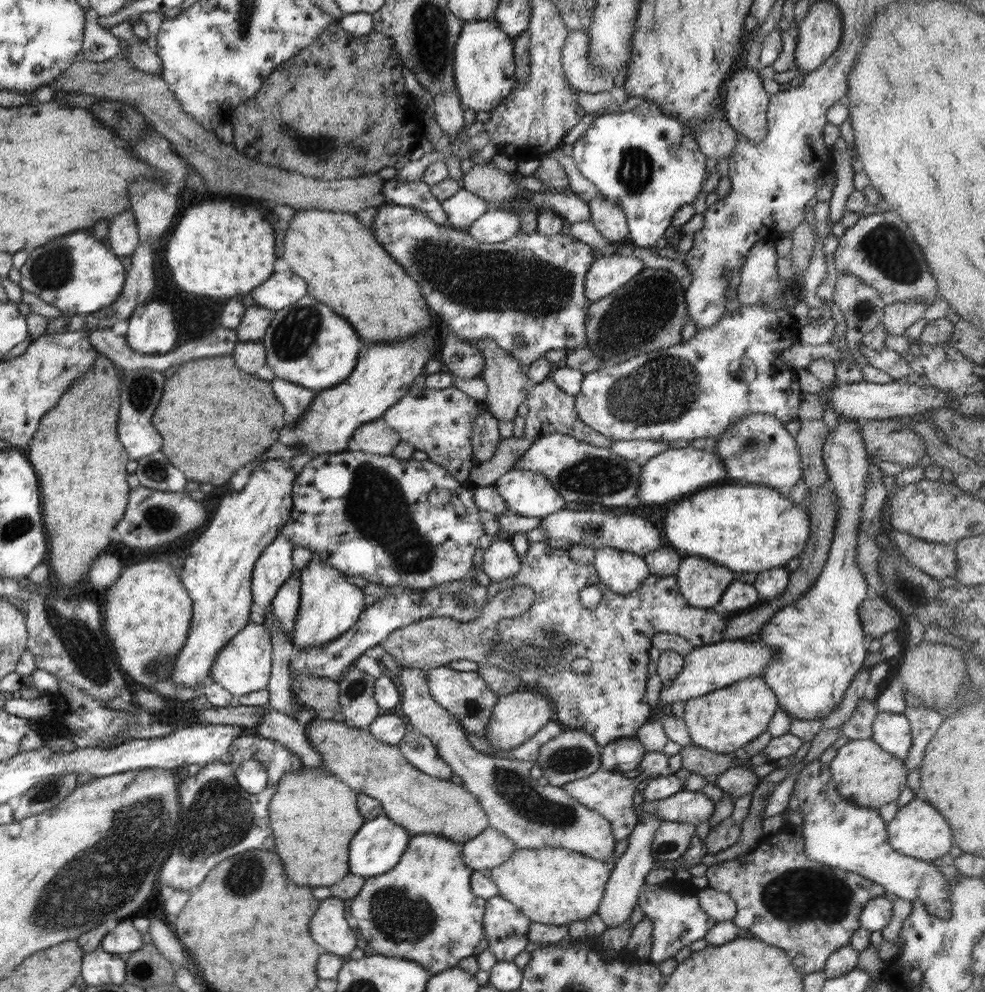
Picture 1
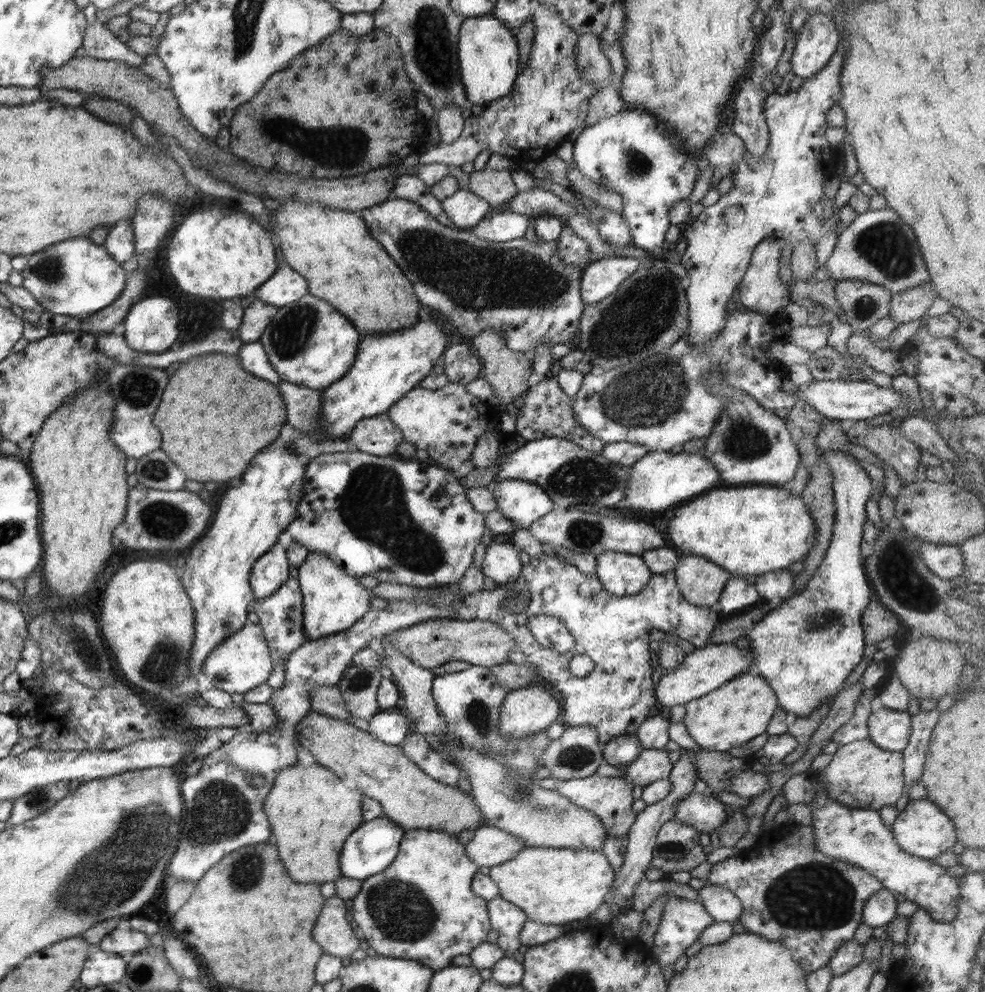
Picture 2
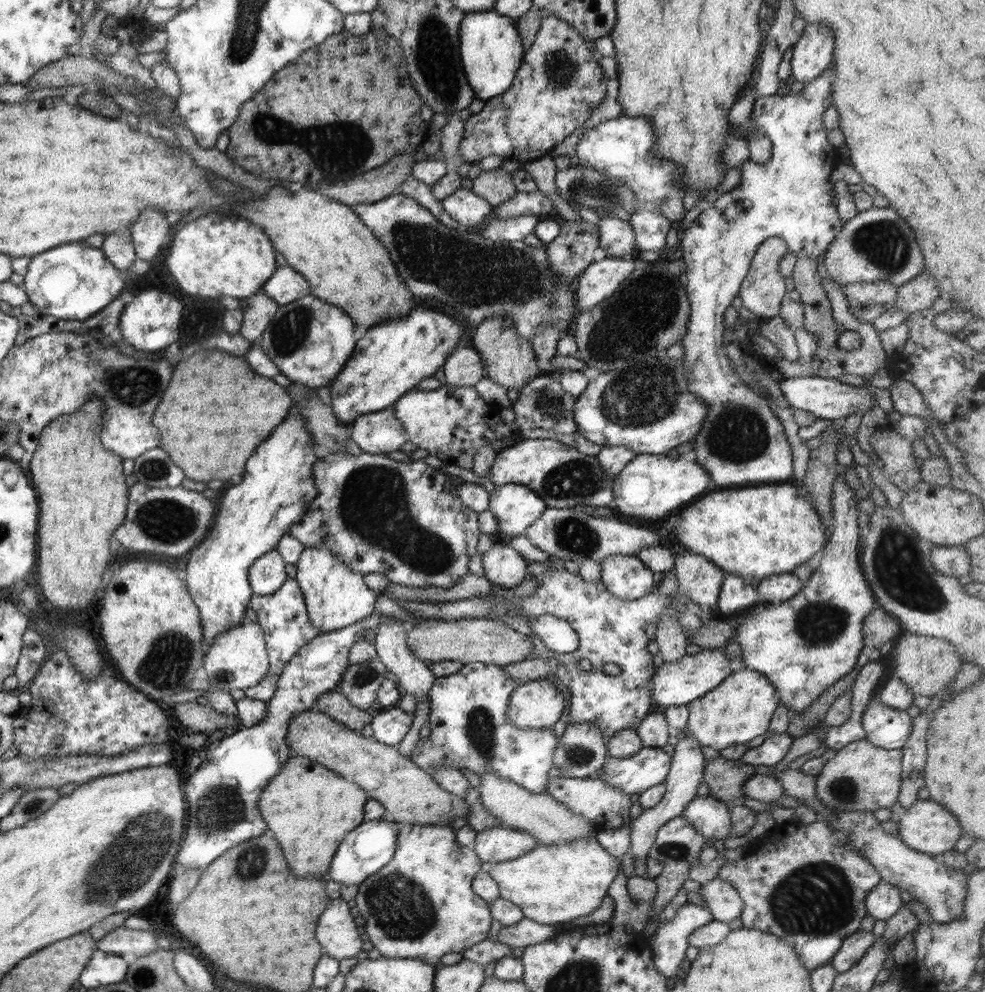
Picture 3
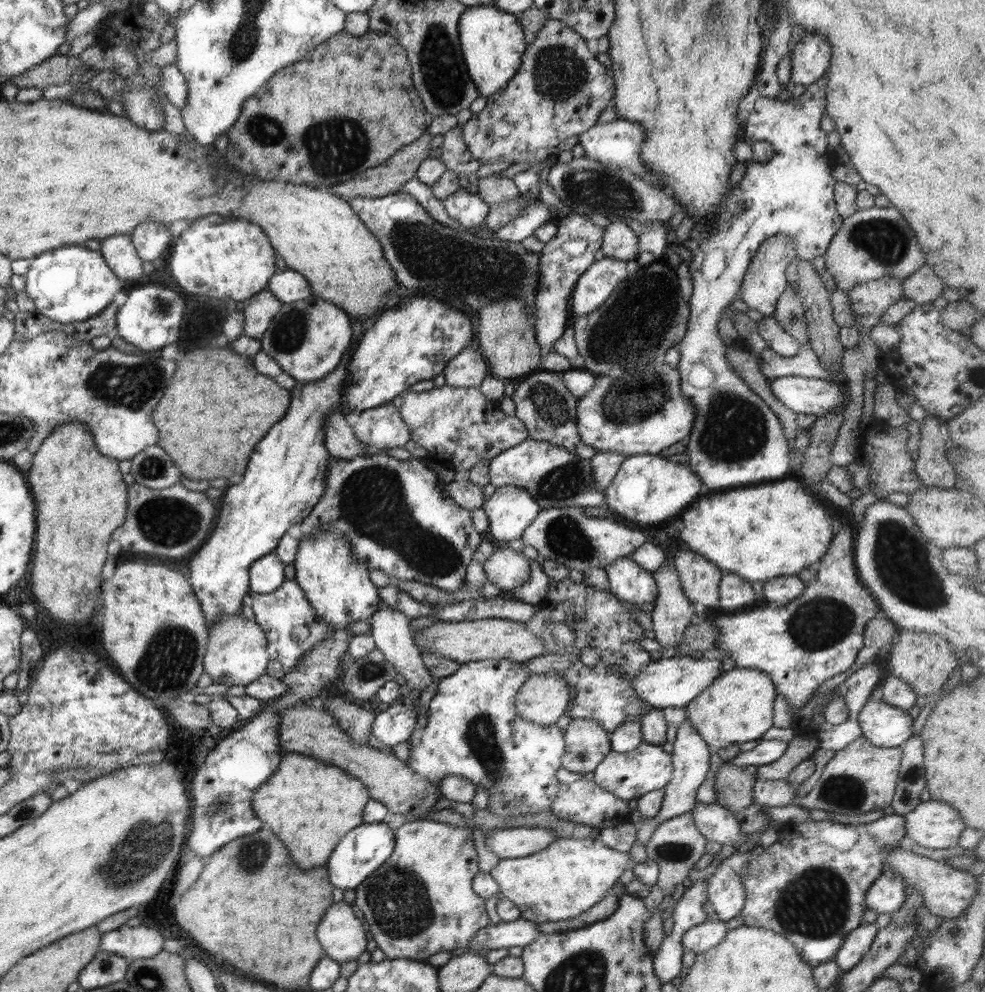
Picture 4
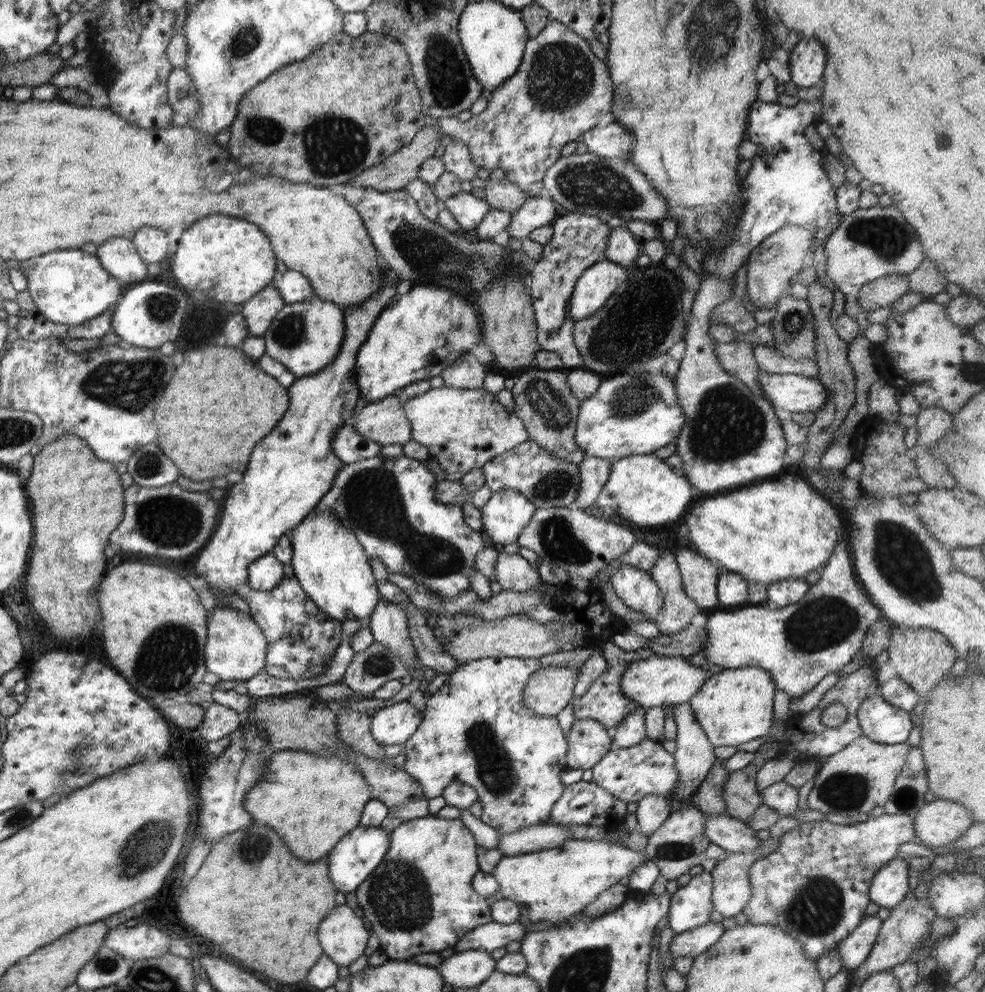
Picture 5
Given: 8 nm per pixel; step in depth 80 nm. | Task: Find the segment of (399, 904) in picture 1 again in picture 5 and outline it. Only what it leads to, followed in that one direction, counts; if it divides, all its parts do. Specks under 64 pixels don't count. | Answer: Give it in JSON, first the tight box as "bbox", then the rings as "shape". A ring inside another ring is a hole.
{"bbox":[354,814,492,961],"shape":[[[436,814],[404,821],[389,833],[390,846],[374,872],[354,891],[364,916],[372,924],[380,949],[392,961],[410,961],[414,956],[440,953],[458,944],[467,932],[492,922],[487,898],[472,888],[474,875],[480,871],[476,859],[478,845],[461,819],[444,819]]]}

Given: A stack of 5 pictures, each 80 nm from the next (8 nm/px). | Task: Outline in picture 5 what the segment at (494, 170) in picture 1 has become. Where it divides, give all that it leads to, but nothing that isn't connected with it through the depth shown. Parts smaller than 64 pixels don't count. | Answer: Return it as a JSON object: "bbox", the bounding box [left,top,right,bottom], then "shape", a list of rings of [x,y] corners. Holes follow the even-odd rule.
{"bbox":[484,178,527,212],"shape":[[[487,178],[488,183],[484,187],[486,196],[484,200],[492,209],[516,212],[527,199],[527,194],[507,178],[494,180]]]}

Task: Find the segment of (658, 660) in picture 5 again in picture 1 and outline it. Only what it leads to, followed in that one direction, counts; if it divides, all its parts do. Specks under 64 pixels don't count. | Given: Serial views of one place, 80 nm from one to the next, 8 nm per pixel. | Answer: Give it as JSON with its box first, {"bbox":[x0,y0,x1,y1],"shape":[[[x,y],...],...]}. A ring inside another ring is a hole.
{"bbox":[659,639,771,704],"shape":[[[742,639],[722,640],[703,647],[695,647],[685,656],[682,670],[667,685],[663,685],[659,700],[666,704],[684,702],[698,698],[715,690],[726,688],[739,680],[760,677],[771,663],[771,652],[762,642],[748,642]]]}

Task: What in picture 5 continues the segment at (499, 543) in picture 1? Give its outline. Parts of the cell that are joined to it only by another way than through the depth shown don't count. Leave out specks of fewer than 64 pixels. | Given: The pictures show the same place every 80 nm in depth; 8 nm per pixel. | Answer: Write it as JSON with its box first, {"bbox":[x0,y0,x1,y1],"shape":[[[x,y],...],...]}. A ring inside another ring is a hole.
{"bbox":[494,549,539,593],"shape":[[[501,549],[494,572],[494,581],[503,590],[530,593],[539,582],[539,573],[534,562],[526,560],[518,553],[510,554]]]}

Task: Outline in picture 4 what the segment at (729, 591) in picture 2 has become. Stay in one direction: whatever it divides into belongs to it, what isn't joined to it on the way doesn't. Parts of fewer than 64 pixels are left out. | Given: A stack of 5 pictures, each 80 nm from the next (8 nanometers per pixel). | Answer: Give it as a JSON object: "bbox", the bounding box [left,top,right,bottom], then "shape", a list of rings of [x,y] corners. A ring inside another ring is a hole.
{"bbox":[719,574,756,611],"shape":[[[722,574],[719,582],[719,605],[726,611],[748,606],[756,600],[751,582],[742,580],[738,574]]]}

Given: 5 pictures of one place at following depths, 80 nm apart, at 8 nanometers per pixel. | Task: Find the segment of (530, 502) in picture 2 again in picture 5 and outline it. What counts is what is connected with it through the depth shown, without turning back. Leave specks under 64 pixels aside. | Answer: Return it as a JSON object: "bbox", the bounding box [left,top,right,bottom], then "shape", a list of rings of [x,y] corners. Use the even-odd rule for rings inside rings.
{"bbox":[481,491,536,548],"shape":[[[518,491],[493,493],[481,509],[482,533],[489,544],[498,548],[517,542],[536,508]]]}

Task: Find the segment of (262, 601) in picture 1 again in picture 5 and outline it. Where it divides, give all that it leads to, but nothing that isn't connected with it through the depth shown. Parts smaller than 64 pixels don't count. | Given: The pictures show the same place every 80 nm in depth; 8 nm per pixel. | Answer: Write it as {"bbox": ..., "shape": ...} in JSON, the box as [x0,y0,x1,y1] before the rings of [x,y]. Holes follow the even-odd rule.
{"bbox":[247,554,285,590],"shape":[[[272,554],[261,556],[250,564],[247,583],[256,590],[272,590],[285,577],[283,565]]]}

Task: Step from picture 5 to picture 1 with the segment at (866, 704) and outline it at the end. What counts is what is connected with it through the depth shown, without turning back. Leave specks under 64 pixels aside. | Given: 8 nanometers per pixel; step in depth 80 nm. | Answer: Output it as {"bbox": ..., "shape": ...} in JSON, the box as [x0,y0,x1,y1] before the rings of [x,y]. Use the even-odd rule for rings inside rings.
{"bbox":[871,711,911,760],"shape":[[[879,711],[872,723],[872,732],[871,739],[888,754],[900,760],[910,754],[911,724],[904,713]]]}

